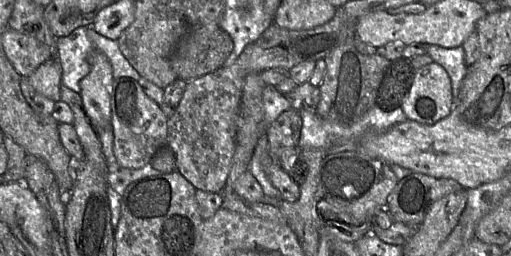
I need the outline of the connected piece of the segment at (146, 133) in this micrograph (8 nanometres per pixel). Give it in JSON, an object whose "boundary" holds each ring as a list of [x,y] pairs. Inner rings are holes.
{"boundary":[[[132,78],[114,79],[110,99],[113,151],[117,165],[139,169],[150,164],[158,149],[167,145],[169,118],[163,113],[160,106],[147,96],[139,83]]]}

